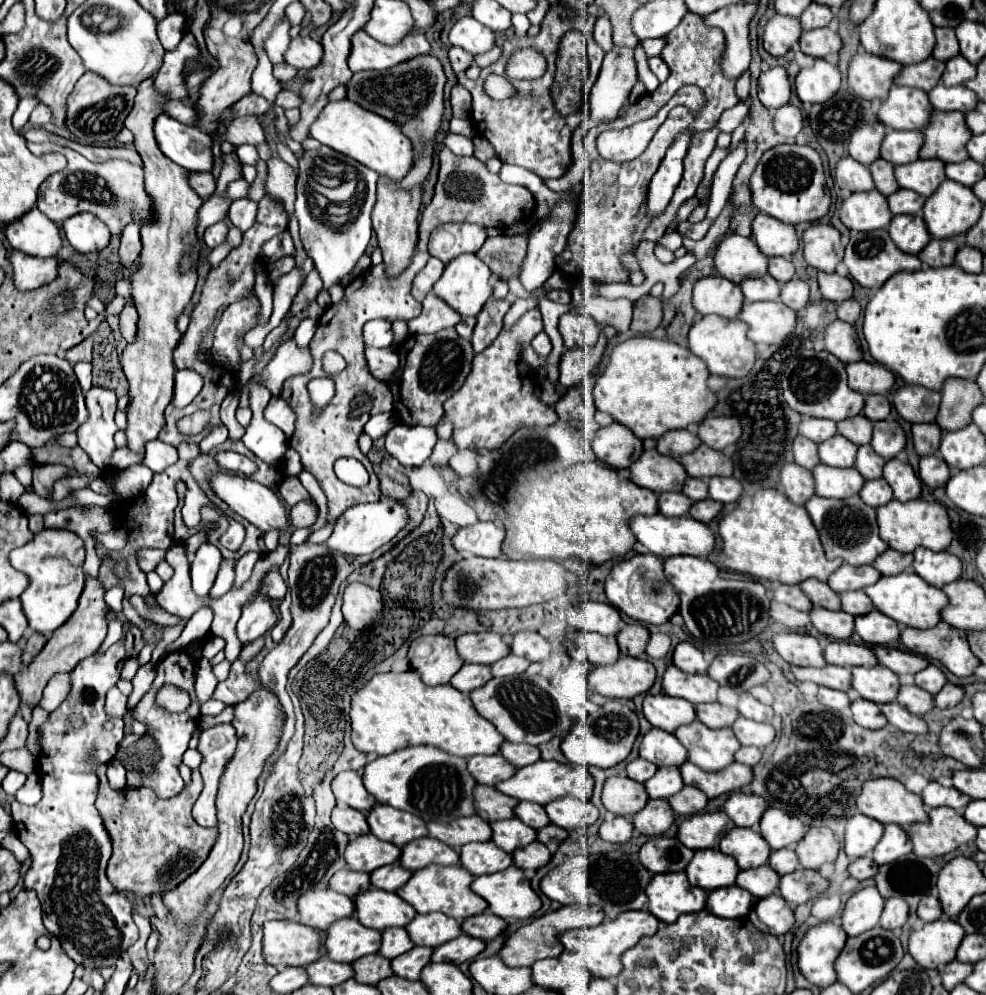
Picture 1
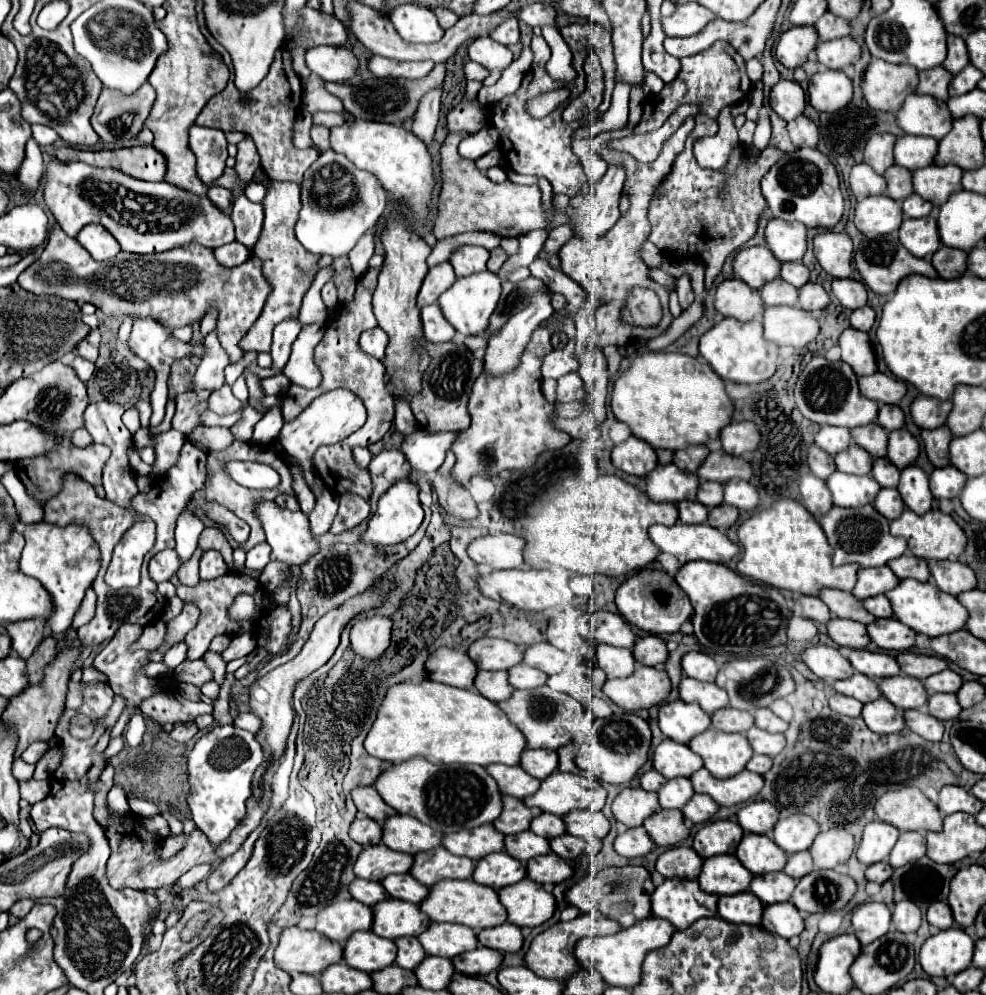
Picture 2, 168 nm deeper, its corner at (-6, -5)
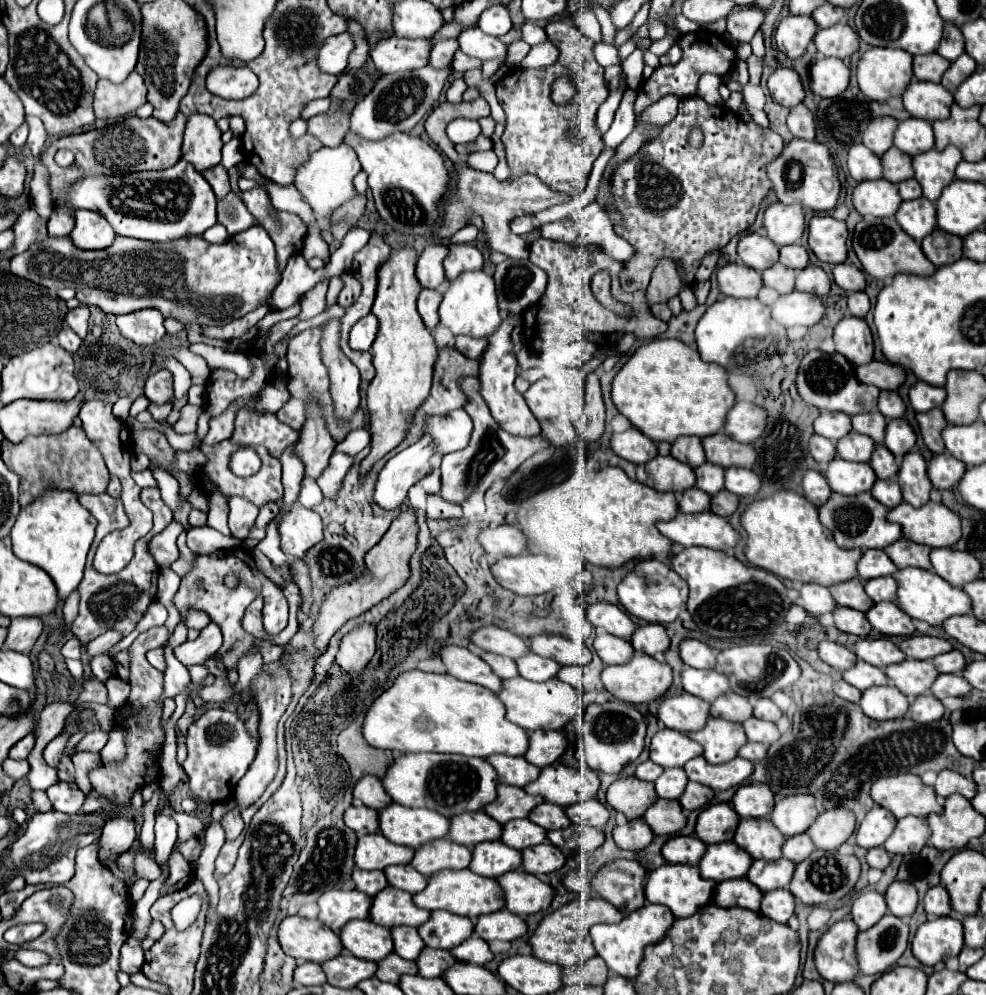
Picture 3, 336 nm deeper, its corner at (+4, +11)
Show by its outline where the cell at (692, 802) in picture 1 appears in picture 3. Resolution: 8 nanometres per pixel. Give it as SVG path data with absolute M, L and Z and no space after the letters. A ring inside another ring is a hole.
M688 782L684 794L680 796L680 804L686 810L696 810L696 808L704 808L712 798L714 798L714 792L710 788L698 782Z

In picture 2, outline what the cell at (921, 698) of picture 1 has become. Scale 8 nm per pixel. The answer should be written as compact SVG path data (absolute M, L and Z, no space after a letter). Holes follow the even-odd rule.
M932 694L928 698L928 712L938 720L954 720L962 708L956 700L956 694Z

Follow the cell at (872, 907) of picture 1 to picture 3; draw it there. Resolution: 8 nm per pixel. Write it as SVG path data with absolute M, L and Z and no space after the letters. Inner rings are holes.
M868 890L868 892L858 894L854 898L852 910L850 910L852 920L858 924L860 930L872 928L884 914L886 914L886 900L876 890Z

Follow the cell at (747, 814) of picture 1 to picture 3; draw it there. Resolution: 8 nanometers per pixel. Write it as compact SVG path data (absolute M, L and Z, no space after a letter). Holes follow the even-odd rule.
M744 784L732 798L732 806L740 818L766 818L772 804L774 794L768 784Z

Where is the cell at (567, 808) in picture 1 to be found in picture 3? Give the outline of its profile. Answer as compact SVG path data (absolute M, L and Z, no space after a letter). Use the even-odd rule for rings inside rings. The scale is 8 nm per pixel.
M598 800L576 802L568 808L564 808L564 812L566 812L566 816L570 818L572 824L588 824L588 826L602 830L608 822L608 810Z

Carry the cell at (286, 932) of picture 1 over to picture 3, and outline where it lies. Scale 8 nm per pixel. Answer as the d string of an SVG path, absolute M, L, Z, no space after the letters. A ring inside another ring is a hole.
M286 916L280 922L278 942L288 956L318 964L338 956L342 950L340 938L326 924L302 916Z

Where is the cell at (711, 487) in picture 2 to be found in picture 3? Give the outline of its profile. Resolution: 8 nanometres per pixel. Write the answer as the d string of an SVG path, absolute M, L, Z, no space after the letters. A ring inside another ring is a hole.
M702 464L696 468L696 488L714 496L724 488L724 468L716 464Z

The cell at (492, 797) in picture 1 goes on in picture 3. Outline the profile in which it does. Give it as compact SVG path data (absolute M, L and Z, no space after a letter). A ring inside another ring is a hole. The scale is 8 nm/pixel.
M498 784L498 798L484 810L500 824L506 824L508 820L514 818L526 818L530 808L538 806L540 802L542 802L540 796L530 796L518 786Z

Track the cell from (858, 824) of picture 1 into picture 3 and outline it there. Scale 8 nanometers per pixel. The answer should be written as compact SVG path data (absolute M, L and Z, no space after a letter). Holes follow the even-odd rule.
M874 804L856 830L856 844L862 848L882 846L886 838L892 834L894 826L896 826L896 818L892 816L892 812Z

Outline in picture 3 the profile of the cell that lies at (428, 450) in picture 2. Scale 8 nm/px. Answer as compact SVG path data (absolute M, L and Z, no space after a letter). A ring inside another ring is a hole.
M462 408L452 410L446 416L426 416L424 434L432 436L432 444L436 452L434 458L440 458L442 454L456 452L468 446L472 434L472 420Z

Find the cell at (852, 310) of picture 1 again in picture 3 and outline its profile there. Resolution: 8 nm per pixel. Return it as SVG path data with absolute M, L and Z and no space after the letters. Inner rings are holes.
M854 292L848 296L848 314L856 316L856 318L864 318L870 310L870 300L866 296L866 292Z

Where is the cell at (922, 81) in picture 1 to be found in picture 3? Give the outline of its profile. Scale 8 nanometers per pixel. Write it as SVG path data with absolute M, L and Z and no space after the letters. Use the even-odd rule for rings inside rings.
M936 52L924 54L924 56L914 56L914 76L918 80L928 80L928 82L940 82L942 74L948 68L948 60L938 56Z

